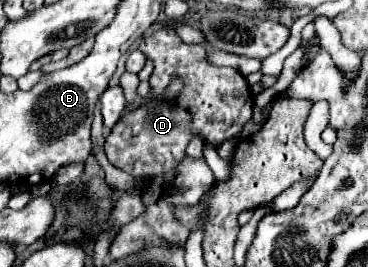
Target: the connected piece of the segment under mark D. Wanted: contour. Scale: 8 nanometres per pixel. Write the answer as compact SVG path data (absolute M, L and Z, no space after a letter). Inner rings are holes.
M169 27L145 37L139 51L155 65L149 79L151 95L145 99L145 105L119 119L105 139L105 155L117 169L127 171L133 177L159 177L181 163L181 155L193 137L201 137L203 143L217 147L227 139L237 137L251 119L253 93L249 83L245 85L245 77L233 67L215 67L207 63L203 45L183 43ZM175 77L179 77L185 87L177 97L167 99L165 91Z

